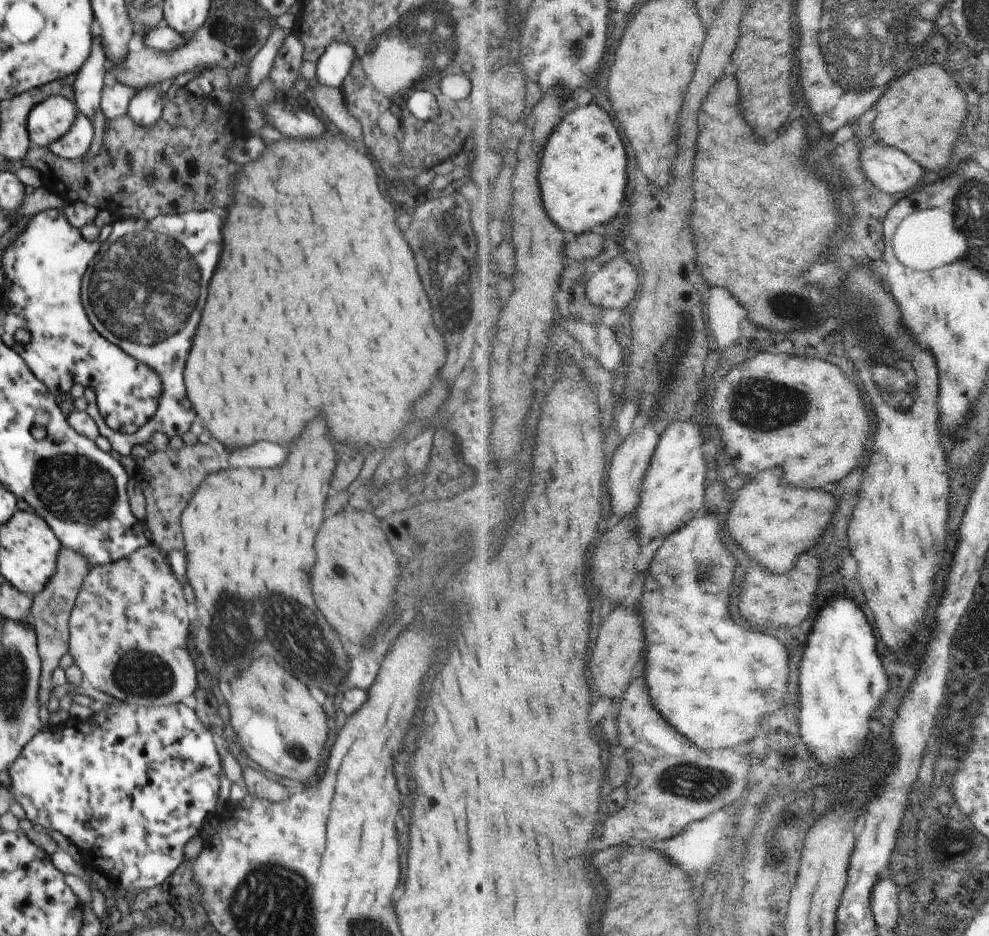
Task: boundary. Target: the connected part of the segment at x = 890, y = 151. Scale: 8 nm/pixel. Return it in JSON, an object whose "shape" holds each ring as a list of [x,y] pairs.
{"shape":[[[881,141],[862,151],[861,161],[866,174],[880,190],[893,195],[914,192],[914,188],[922,180],[922,172],[926,172],[908,154],[896,147],[884,146]]]}

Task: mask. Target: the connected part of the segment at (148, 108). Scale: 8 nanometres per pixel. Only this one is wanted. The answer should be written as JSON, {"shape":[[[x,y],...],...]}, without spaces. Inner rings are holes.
{"shape":[[[148,85],[137,89],[133,99],[129,102],[127,113],[134,122],[147,127],[159,119],[163,107],[160,86]]]}

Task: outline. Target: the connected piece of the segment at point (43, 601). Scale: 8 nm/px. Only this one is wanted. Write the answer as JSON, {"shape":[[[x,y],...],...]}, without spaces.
{"shape":[[[62,547],[60,549],[55,573],[49,578],[44,590],[33,596],[31,606],[30,624],[37,632],[37,651],[41,664],[41,677],[39,682],[39,701],[46,705],[53,692],[52,672],[58,668],[60,658],[69,652],[69,618],[76,597],[82,588],[84,577],[92,568],[89,560],[77,550]]]}

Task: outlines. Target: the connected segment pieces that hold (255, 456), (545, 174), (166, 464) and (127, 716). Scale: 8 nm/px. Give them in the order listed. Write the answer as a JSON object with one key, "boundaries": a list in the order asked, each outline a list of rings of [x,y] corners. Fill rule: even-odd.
{"boundaries":[[[[256,442],[252,446],[228,450],[228,460],[232,466],[248,468],[274,468],[286,460],[286,450],[274,442]]],[[[583,102],[558,125],[543,156],[541,185],[549,215],[564,230],[572,231],[576,235],[601,231],[605,224],[618,216],[628,190],[628,150],[612,116],[600,104]]],[[[184,444],[180,450],[167,448],[149,454],[149,457],[138,461],[136,479],[141,483],[142,494],[146,499],[144,523],[149,529],[150,542],[156,544],[167,556],[174,549],[184,551],[185,540],[181,529],[181,514],[189,503],[199,483],[212,472],[218,472],[220,460],[216,460],[216,452],[212,446]]],[[[178,703],[170,706],[145,707],[129,704],[108,705],[99,710],[96,708],[94,716],[88,722],[71,721],[64,726],[51,726],[40,729],[27,742],[22,752],[13,763],[8,765],[10,784],[8,790],[12,794],[13,802],[18,802],[24,809],[25,818],[32,824],[40,824],[47,832],[58,830],[64,834],[72,844],[84,854],[88,854],[90,864],[110,878],[120,890],[130,888],[143,890],[162,884],[172,873],[181,870],[182,862],[185,860],[184,849],[191,838],[201,836],[200,831],[204,824],[216,815],[216,802],[220,790],[221,756],[217,750],[218,743],[215,742],[213,734],[198,719],[194,709]]]]}

